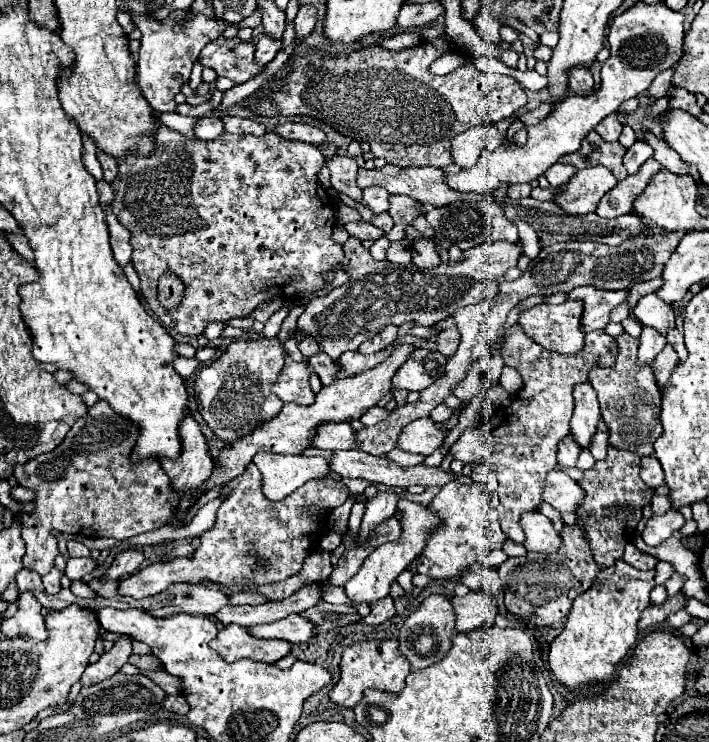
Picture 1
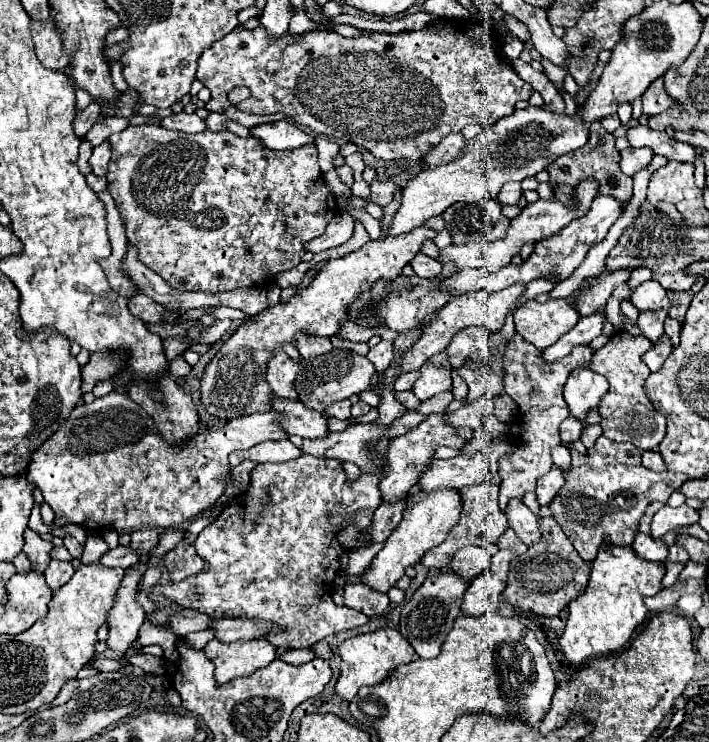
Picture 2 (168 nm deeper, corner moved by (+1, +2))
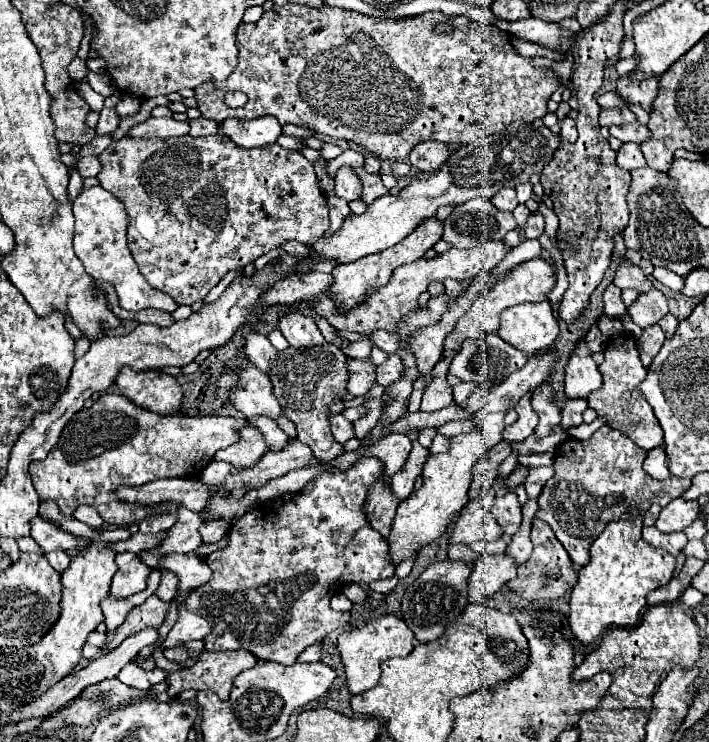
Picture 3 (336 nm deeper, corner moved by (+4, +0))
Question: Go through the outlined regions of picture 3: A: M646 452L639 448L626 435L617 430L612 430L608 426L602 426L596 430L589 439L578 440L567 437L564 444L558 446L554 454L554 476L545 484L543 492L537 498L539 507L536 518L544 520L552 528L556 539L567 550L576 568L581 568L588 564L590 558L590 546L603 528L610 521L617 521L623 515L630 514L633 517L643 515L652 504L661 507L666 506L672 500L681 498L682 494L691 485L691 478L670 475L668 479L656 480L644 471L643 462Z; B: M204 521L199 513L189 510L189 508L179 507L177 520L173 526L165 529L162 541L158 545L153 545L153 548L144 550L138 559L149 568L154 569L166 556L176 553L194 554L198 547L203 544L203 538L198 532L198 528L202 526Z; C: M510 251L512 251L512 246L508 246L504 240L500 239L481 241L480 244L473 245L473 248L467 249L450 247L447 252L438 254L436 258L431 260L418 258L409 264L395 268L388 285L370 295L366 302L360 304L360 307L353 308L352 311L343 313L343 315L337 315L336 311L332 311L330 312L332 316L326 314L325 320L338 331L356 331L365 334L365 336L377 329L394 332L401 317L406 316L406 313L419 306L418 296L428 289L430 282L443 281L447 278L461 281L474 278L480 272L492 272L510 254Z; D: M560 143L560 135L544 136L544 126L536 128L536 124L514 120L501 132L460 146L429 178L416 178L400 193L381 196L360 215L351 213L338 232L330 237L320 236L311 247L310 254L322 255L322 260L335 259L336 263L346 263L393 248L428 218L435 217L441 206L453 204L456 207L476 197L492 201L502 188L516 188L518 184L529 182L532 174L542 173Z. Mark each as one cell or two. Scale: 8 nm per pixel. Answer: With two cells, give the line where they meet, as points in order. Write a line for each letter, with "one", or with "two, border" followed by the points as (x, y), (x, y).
A: one
B: one
C: one
D: one

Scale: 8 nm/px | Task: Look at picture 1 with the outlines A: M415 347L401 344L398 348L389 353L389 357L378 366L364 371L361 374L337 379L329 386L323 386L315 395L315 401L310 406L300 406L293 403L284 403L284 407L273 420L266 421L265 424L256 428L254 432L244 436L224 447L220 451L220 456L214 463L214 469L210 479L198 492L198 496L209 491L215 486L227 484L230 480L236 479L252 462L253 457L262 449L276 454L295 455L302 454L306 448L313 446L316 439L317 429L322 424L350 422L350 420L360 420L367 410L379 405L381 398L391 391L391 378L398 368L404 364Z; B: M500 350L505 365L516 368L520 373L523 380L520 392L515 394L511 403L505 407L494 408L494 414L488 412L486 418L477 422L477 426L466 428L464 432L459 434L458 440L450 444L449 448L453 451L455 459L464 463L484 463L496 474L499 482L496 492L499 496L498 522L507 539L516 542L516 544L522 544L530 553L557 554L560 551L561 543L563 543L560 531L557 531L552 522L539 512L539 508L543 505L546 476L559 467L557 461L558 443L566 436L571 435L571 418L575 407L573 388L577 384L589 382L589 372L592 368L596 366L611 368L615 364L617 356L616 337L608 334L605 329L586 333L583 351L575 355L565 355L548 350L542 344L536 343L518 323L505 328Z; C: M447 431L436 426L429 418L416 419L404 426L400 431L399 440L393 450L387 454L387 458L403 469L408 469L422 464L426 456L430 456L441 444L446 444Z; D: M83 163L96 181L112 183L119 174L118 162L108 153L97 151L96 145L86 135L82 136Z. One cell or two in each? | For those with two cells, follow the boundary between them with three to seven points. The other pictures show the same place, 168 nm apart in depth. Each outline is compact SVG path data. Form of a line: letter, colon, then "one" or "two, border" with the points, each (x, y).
A: one
B: two, border (538, 511), (526, 511), (519, 518), (519, 525), (524, 534), (523, 545)
C: two, border (395, 447), (412, 453), (421, 453), (425, 456)
D: two, border (97, 151), (95, 156), (99, 161), (103, 179)

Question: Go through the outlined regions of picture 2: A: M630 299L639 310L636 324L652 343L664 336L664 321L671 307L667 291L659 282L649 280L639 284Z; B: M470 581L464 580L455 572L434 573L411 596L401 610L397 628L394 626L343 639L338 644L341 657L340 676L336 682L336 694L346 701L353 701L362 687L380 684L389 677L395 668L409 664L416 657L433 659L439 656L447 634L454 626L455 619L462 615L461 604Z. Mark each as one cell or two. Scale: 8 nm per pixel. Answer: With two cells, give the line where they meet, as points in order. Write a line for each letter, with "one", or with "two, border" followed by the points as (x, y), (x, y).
A: two, border (667, 310), (654, 309), (640, 313)
B: two, border (397, 627), (398, 631), (408, 641), (417, 655)

